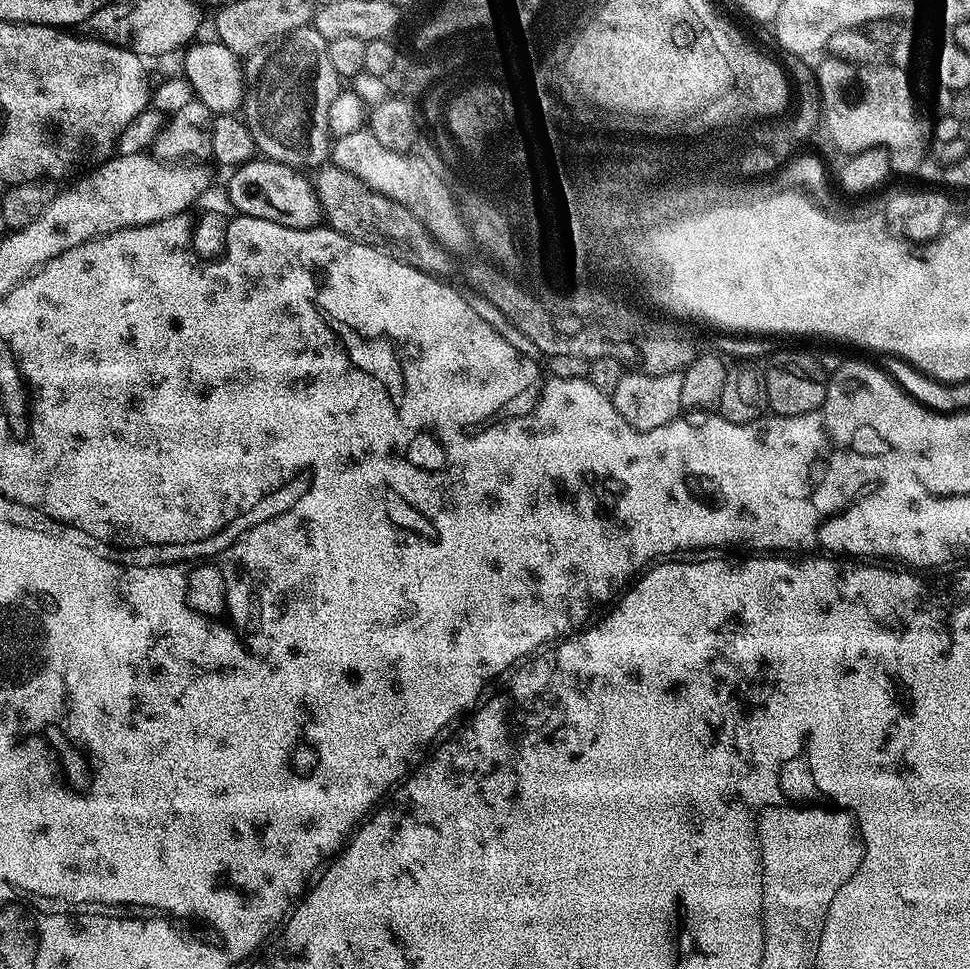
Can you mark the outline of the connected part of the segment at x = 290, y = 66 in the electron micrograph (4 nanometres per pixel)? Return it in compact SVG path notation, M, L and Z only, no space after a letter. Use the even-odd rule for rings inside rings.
M315 26L300 29L298 36L299 39L301 38L301 45L296 38L288 38L275 46L265 46L259 52L247 57L246 64L250 71L246 76L242 116L254 138L257 149L267 159L276 160L279 164L289 164L297 170L309 170L308 168L316 170L330 156L329 145L327 143L324 145L324 142L319 139L317 127L322 123L322 109L336 96L338 77L334 66L329 62L328 41L322 34L318 34Z

